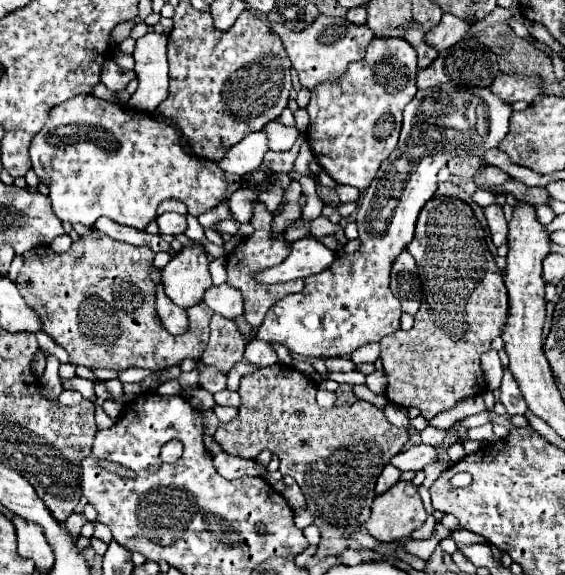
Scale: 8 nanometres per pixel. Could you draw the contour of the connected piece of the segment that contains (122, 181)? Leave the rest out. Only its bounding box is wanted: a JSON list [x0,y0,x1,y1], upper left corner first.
[30,93,230,229]

